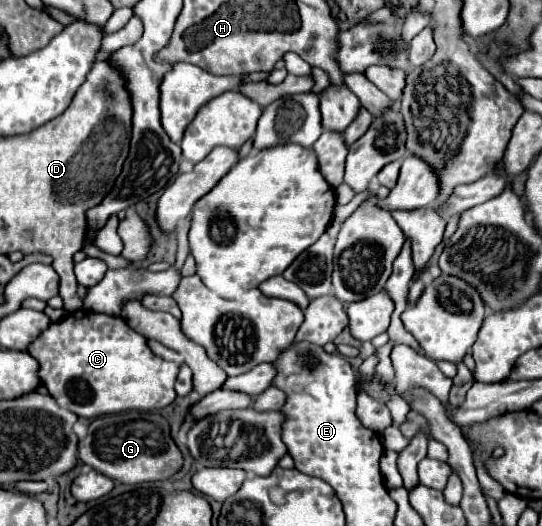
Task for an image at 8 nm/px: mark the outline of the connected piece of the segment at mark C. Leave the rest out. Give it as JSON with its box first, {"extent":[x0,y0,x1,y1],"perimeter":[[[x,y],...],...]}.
{"extent":[27,310,179,418],"perimeter":[[[77,310],[67,314],[61,322],[53,322],[33,344],[27,348],[31,356],[39,362],[39,378],[47,386],[49,394],[57,400],[61,408],[69,408],[81,418],[97,418],[103,414],[117,414],[127,410],[157,412],[169,406],[175,394],[175,380],[179,374],[179,364],[155,356],[147,344],[147,338],[127,326],[121,316],[97,314],[89,310]]]}

